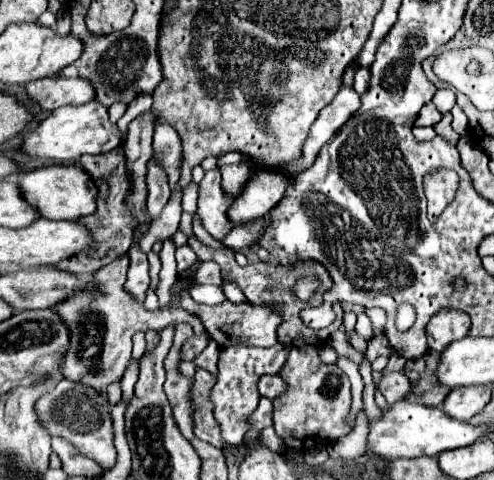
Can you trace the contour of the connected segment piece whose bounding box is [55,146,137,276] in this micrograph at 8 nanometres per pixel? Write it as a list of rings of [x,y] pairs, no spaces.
[[[119,146],[117,150],[111,150],[109,154],[85,154],[81,156],[81,166],[93,176],[93,182],[97,182],[99,188],[99,196],[97,196],[97,210],[95,214],[91,214],[89,218],[81,218],[85,222],[85,226],[89,224],[89,230],[93,230],[93,238],[97,238],[97,250],[93,250],[93,254],[77,254],[77,258],[69,258],[69,262],[59,262],[55,268],[61,270],[69,270],[73,274],[95,274],[99,268],[107,266],[109,262],[113,262],[119,254],[127,252],[129,246],[135,240],[137,234],[137,224],[135,224],[135,216],[133,210],[127,206],[127,196],[131,194],[131,174],[127,168],[127,158],[125,158],[125,150],[123,146]]]

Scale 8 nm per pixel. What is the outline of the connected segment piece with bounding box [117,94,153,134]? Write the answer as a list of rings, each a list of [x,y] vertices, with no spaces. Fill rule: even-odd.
[[[137,94],[137,96],[135,96],[135,100],[127,106],[127,112],[119,118],[119,122],[117,122],[119,130],[123,130],[123,134],[125,134],[127,124],[129,124],[137,114],[143,114],[145,110],[149,110],[149,108],[151,108],[151,104],[153,104],[153,98],[151,98],[149,94]]]

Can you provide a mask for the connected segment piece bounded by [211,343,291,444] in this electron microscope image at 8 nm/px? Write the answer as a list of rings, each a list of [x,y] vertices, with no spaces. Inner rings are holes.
[[[277,343],[271,348],[249,348],[241,344],[233,344],[221,350],[219,362],[217,362],[217,384],[213,386],[211,400],[215,404],[215,418],[221,424],[221,432],[225,442],[229,444],[239,444],[241,436],[251,428],[249,426],[249,416],[257,410],[259,404],[259,390],[257,382],[265,374],[277,374],[277,370],[283,366],[289,354],[289,346]]]

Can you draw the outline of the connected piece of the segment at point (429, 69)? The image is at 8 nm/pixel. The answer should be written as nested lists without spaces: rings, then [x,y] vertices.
[[[428,57],[421,63],[425,75],[435,85],[435,87],[437,89],[439,89],[439,87],[446,87],[447,84],[445,84],[443,81],[439,80],[439,78],[437,78],[437,76],[434,74],[433,62],[434,62],[434,60],[433,59],[430,60],[430,57]]]

